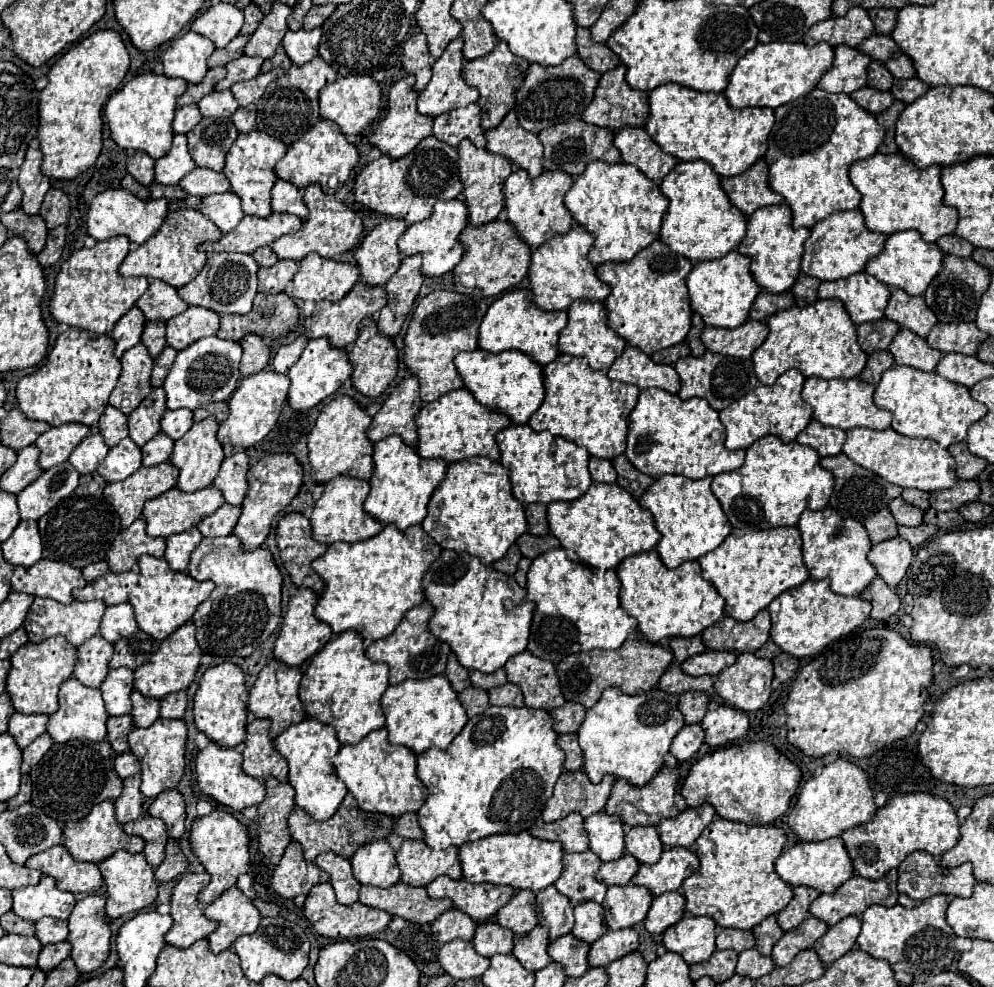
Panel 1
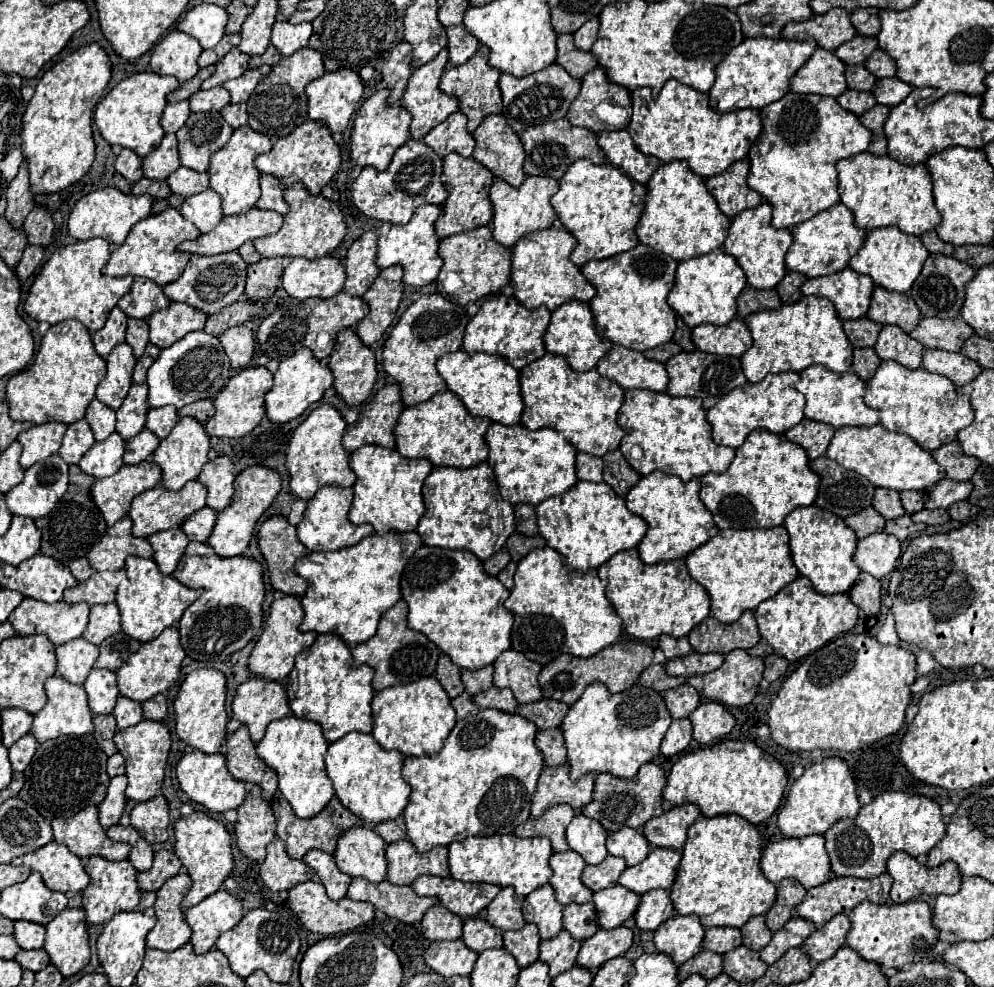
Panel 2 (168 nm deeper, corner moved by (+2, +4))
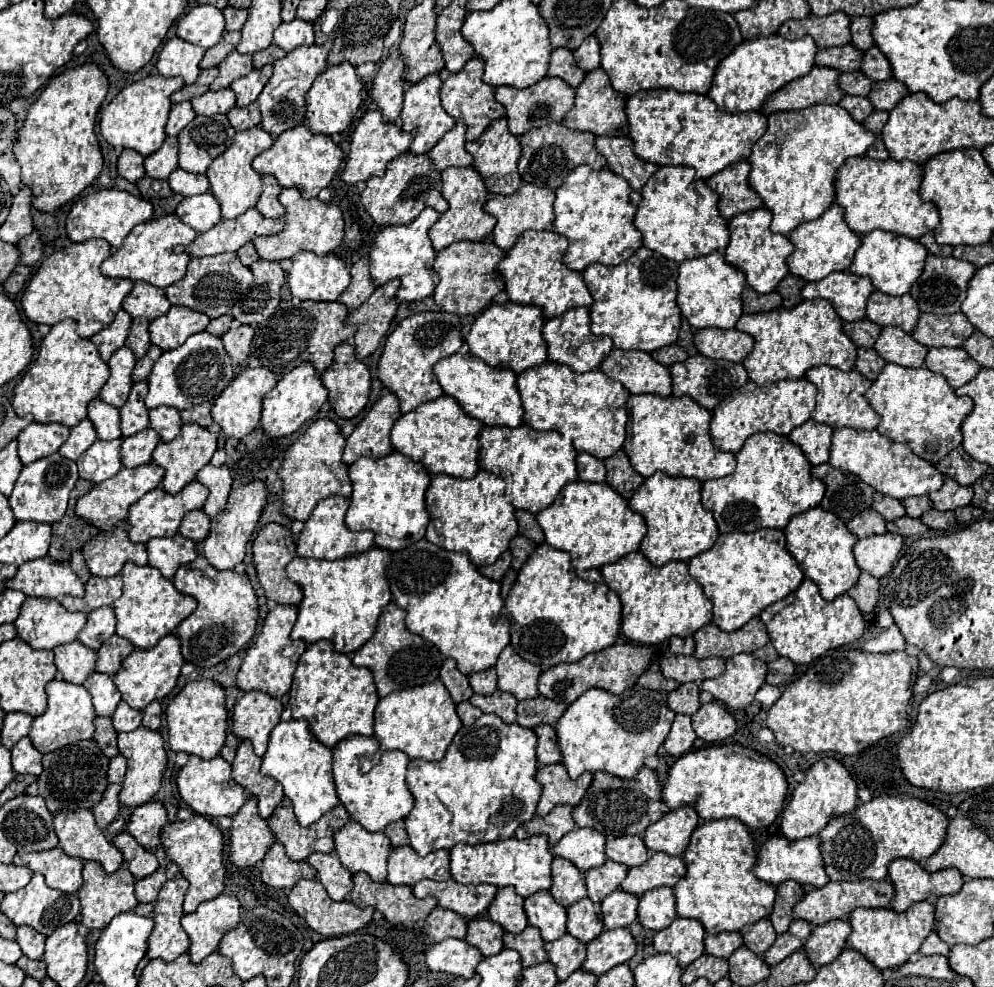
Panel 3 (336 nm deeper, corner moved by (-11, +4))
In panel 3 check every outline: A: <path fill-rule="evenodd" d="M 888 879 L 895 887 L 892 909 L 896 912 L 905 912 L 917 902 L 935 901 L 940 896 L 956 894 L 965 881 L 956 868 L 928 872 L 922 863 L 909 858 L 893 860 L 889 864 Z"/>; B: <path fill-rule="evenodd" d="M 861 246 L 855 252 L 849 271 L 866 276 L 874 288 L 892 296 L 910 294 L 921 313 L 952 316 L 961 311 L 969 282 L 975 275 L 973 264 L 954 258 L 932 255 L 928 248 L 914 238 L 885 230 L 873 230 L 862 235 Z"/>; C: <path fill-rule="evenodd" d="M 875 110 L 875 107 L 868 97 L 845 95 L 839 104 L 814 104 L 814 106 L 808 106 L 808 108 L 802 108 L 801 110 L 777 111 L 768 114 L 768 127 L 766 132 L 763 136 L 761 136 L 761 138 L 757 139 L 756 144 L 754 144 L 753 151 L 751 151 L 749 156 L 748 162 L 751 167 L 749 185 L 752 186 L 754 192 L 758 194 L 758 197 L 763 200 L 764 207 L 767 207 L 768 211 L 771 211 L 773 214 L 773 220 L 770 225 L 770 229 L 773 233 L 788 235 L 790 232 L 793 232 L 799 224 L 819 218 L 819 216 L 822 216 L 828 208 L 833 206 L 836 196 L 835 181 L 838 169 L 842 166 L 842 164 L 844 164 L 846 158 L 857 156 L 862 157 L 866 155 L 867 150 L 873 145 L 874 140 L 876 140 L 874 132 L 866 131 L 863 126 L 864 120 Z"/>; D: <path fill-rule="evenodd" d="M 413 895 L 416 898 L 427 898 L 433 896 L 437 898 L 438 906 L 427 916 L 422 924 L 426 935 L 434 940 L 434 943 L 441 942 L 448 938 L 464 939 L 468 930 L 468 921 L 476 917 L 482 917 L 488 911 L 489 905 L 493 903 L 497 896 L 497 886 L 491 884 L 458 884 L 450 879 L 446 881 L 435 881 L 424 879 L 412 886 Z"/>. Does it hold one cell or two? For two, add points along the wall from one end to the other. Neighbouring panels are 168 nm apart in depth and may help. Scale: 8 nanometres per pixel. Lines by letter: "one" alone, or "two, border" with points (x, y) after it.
A: one
B: two, border (929, 253), (925, 258), (921, 272), (908, 292)
C: two, border (839, 103), (854, 119), (862, 123)
D: two, border (438, 905), (452, 909), (468, 920)

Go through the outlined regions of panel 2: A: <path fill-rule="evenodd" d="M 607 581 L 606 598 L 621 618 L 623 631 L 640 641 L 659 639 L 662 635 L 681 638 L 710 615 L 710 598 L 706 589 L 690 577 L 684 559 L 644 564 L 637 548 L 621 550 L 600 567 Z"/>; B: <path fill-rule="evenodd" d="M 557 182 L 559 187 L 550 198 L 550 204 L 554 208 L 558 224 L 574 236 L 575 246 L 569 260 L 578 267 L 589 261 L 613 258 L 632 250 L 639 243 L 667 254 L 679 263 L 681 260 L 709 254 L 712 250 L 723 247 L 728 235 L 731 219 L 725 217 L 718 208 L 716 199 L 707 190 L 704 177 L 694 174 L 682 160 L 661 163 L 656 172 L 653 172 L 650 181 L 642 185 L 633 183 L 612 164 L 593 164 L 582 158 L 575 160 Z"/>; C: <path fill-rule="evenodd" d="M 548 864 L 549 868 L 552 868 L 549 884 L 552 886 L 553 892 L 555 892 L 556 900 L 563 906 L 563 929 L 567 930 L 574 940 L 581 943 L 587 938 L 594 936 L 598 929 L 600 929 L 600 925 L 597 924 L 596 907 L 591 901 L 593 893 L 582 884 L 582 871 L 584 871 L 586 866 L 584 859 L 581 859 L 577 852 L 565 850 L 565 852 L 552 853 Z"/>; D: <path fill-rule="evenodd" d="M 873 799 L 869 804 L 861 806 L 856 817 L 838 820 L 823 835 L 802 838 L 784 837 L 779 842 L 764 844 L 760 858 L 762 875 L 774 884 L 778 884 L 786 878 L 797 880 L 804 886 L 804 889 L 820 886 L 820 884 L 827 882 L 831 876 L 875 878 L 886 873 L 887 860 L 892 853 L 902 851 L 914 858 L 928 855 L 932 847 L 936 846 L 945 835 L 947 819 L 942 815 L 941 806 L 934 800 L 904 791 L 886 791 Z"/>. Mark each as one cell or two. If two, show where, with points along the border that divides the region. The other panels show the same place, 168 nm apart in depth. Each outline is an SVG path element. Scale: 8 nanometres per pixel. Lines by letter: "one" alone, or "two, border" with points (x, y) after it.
A: one
B: two, border (645, 185), (647, 193), (643, 209), (634, 226), (634, 233), (639, 242)
C: two, border (591, 901), (571, 902), (563, 907)
D: two, border (823, 835), (824, 851), (828, 856), (828, 866), (832, 875)

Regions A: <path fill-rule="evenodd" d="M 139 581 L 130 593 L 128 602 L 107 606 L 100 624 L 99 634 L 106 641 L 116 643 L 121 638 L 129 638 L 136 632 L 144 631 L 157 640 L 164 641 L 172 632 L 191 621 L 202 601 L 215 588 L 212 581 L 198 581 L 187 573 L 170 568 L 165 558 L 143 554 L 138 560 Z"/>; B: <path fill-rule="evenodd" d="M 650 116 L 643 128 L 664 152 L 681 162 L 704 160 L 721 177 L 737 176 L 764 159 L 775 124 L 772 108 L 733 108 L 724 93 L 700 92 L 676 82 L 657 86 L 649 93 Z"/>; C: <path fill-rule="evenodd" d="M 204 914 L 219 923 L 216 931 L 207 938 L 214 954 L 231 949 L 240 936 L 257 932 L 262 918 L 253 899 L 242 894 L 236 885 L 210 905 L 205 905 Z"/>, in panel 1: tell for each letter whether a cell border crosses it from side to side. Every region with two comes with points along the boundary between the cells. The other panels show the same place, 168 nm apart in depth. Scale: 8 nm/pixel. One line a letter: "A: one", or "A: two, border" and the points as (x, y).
A: two, border (129, 602), (135, 616), (139, 630)
B: one
C: one

